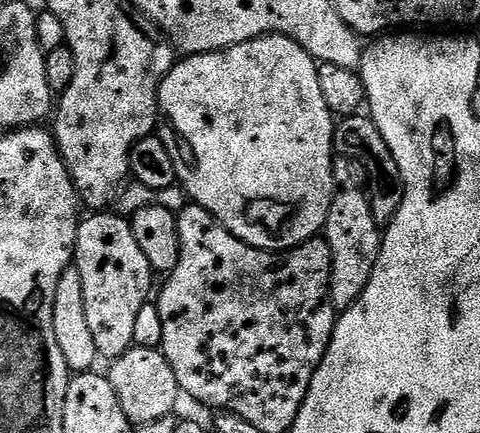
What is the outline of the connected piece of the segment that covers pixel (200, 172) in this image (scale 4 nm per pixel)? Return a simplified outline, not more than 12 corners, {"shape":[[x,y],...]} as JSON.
{"shape":[[257,37],[156,85],[177,184],[277,250],[332,173],[319,62]]}

